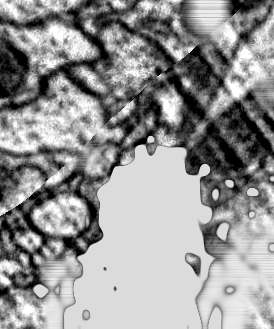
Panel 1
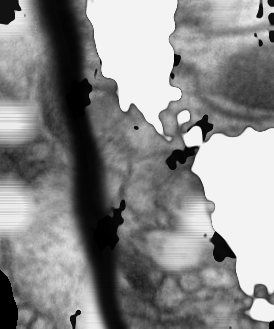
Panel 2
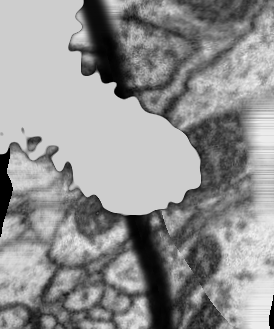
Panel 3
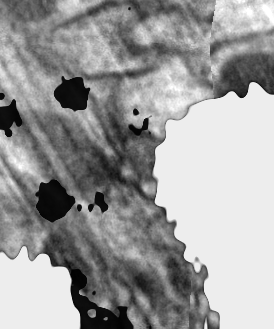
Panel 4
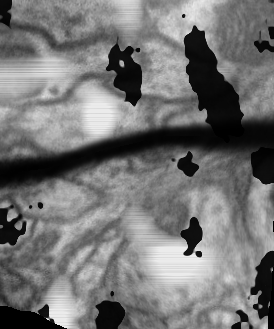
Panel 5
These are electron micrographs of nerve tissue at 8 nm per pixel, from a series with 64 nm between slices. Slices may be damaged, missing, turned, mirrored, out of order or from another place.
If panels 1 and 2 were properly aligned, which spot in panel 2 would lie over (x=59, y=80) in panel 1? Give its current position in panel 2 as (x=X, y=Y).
(x=194, y=78)

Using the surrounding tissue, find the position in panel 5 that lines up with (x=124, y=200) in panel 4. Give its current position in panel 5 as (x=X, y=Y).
(x=113, y=170)

